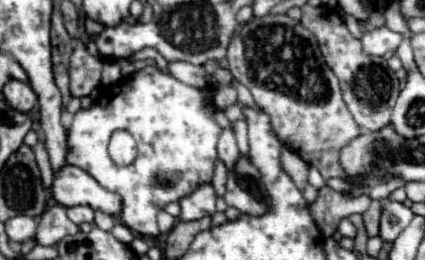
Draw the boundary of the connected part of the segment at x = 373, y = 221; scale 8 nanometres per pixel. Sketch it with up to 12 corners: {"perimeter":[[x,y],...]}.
{"perimeter":[[373,201],[363,213],[369,237],[379,233],[381,203]]}

